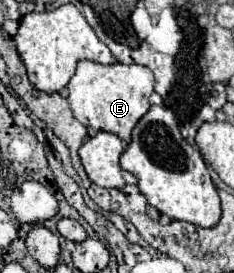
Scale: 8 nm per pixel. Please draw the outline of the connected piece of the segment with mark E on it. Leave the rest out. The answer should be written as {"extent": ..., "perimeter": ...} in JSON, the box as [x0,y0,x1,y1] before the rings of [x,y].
{"extent":[68,61,154,143],"perimeter":[[[80,61],[74,77],[68,83],[68,103],[74,117],[90,129],[112,131],[128,143],[132,127],[150,109],[148,97],[154,91],[154,73],[144,65],[110,63],[100,65],[94,61]]]}

